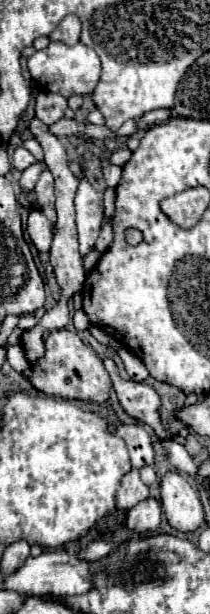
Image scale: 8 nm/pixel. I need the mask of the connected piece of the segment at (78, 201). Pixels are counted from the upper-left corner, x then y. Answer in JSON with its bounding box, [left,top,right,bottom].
[74,179,104,256]

